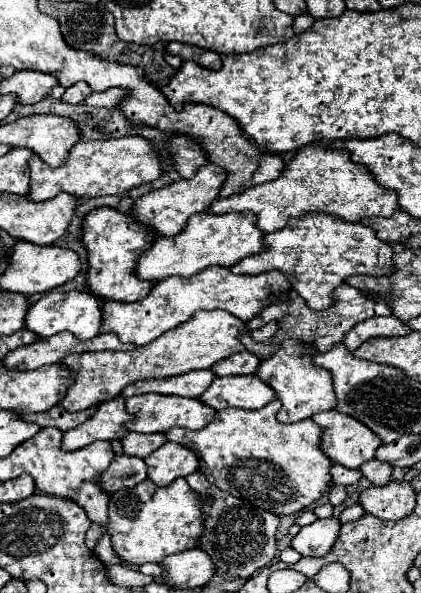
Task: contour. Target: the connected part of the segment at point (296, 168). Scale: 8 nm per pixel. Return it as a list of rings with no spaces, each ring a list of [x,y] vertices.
[[[323,144],[299,148],[297,156],[285,166],[281,178],[245,190],[243,194],[217,198],[209,206],[209,212],[227,214],[251,210],[257,216],[257,228],[263,232],[275,232],[285,228],[291,218],[303,218],[313,212],[337,216],[345,222],[359,222],[361,218],[371,216],[393,216],[393,212],[399,210],[397,194],[377,184],[377,180],[367,168],[363,168],[363,164],[355,164],[349,158],[351,156],[347,150],[337,150]]]

